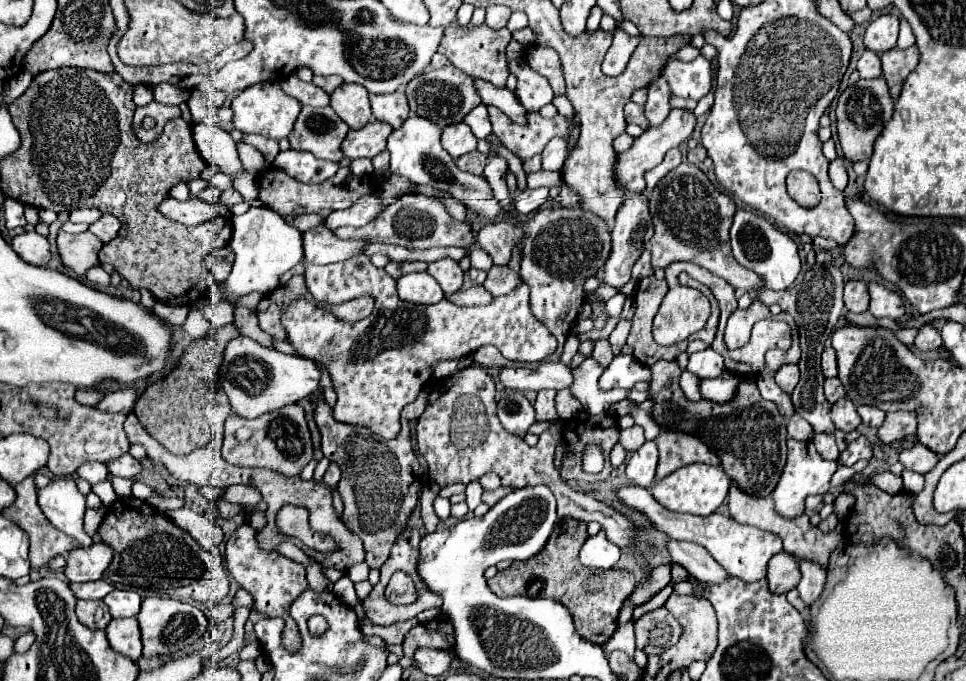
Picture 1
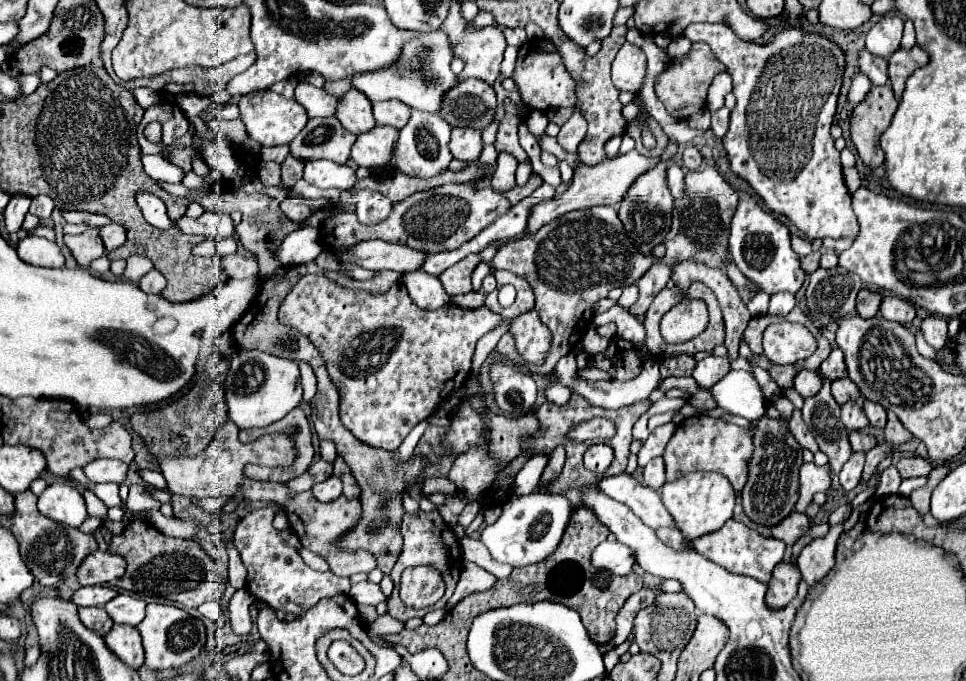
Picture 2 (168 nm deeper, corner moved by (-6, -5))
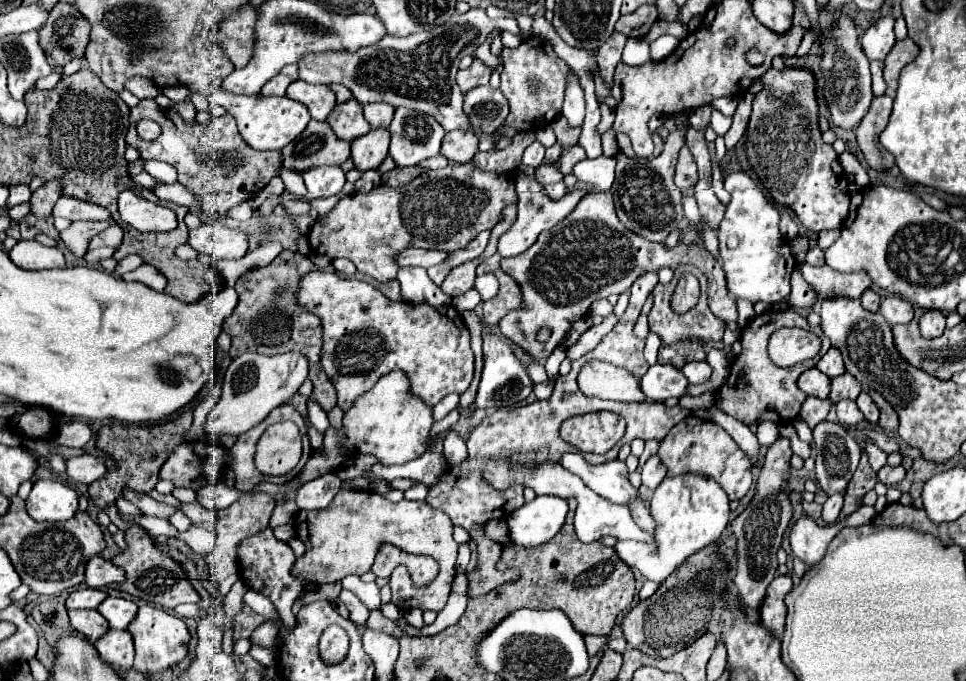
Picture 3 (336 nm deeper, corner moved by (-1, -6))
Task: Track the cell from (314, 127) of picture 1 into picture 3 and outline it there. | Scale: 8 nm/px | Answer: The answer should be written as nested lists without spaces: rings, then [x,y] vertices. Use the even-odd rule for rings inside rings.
[[[311,120],[307,128],[281,150],[281,154],[285,168],[303,172],[317,166],[341,166],[351,154],[351,144],[337,138],[327,122]]]

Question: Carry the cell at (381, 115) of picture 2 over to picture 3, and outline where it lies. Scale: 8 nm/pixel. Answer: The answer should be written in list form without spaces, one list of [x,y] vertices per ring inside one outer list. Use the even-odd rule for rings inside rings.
[[[381,102],[381,104],[367,104],[367,106],[363,106],[363,112],[365,112],[365,120],[373,128],[389,128],[389,124],[393,120],[393,114],[395,114],[395,108]]]

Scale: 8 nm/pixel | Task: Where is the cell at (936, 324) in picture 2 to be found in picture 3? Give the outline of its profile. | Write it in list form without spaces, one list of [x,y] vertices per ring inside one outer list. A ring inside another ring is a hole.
[[[927,310],[919,318],[919,328],[923,338],[939,338],[945,330],[945,316],[939,310]]]

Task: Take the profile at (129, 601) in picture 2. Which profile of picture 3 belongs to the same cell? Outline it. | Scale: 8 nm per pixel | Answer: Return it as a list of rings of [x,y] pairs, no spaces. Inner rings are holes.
[[[109,596],[109,598],[105,598],[99,604],[97,612],[101,612],[107,618],[111,628],[123,630],[137,616],[137,604],[131,602],[131,600],[125,600],[125,598],[113,598],[113,596]]]

